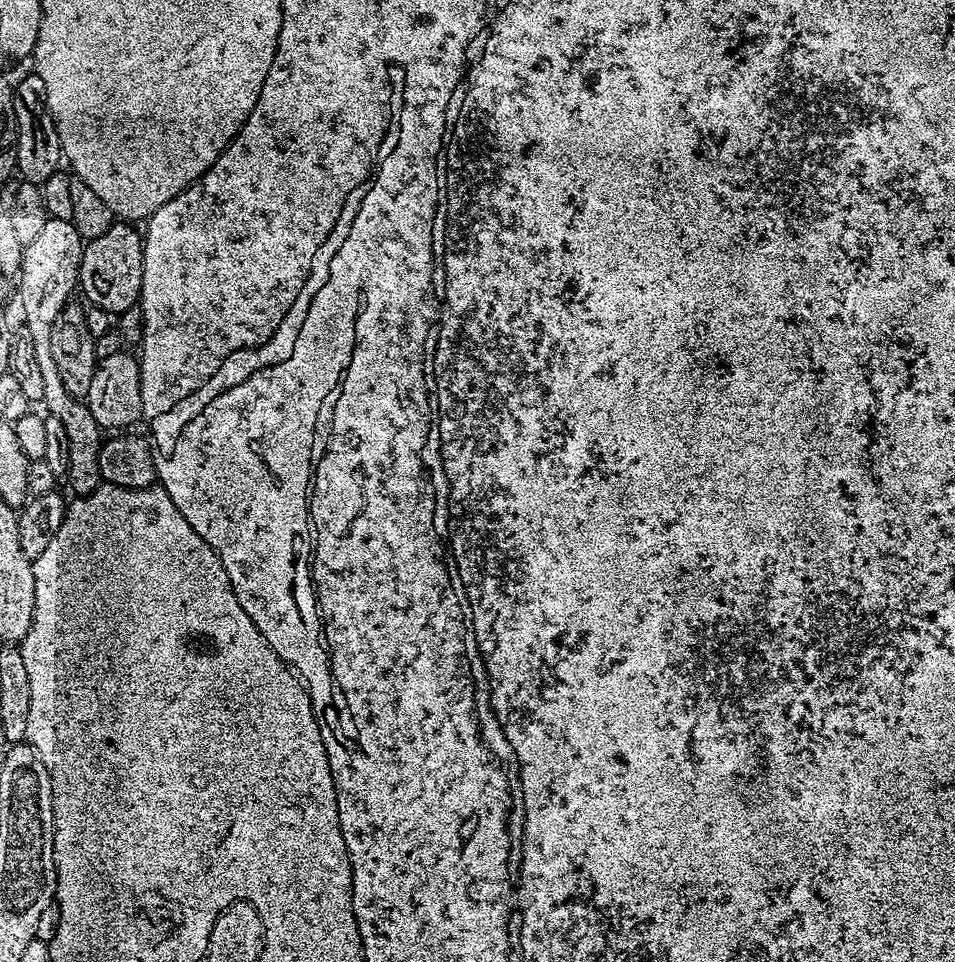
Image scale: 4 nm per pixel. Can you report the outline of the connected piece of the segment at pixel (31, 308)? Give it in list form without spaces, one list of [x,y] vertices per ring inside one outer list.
[[[49,218],[46,227],[35,236],[34,242],[24,245],[24,257],[18,275],[20,308],[24,311],[24,324],[28,327],[26,336],[32,341],[38,374],[42,374],[42,404],[43,407],[48,407],[47,415],[58,418],[58,422],[62,422],[66,429],[66,439],[70,442],[66,483],[73,488],[76,496],[89,496],[96,488],[101,487],[98,454],[102,443],[102,429],[94,414],[90,414],[87,403],[73,397],[62,384],[58,369],[54,366],[53,355],[50,354],[50,334],[54,320],[73,297],[72,291],[77,291],[84,245],[85,241],[81,240],[71,220]]]

